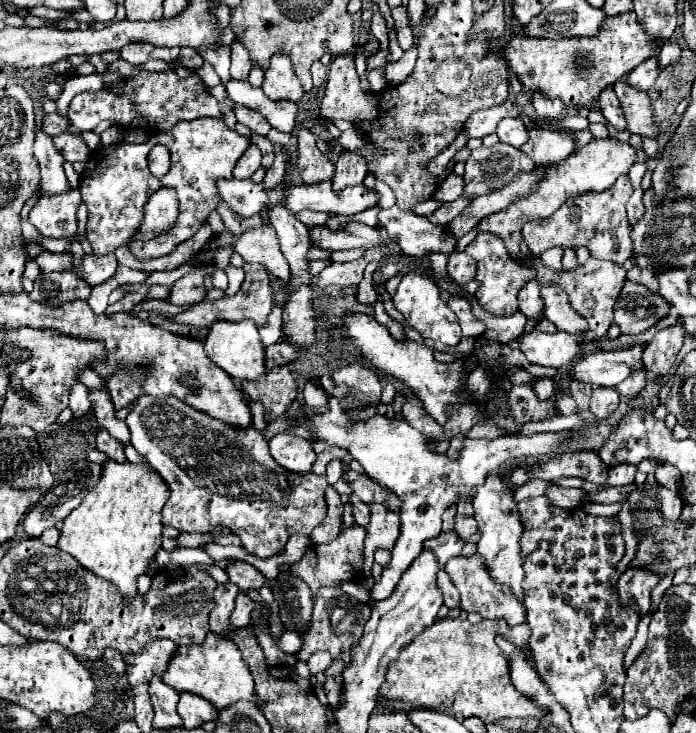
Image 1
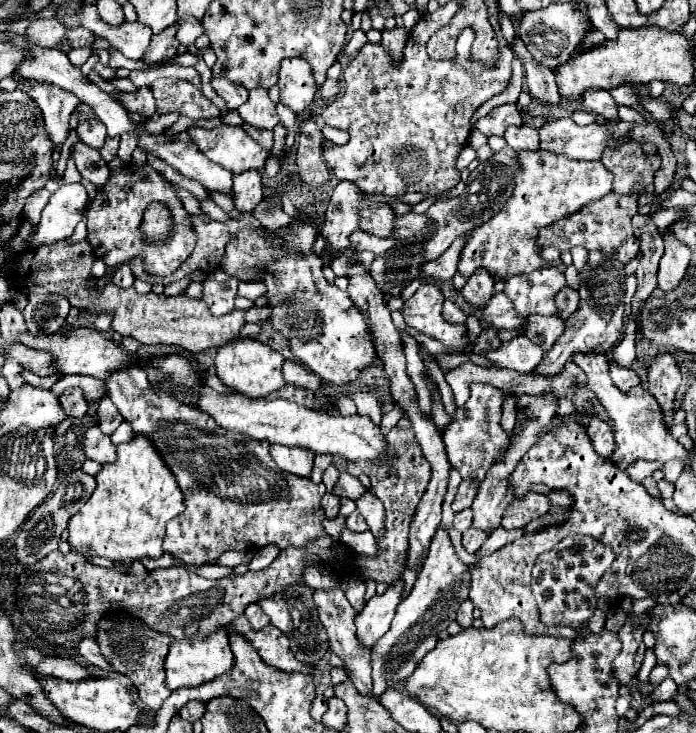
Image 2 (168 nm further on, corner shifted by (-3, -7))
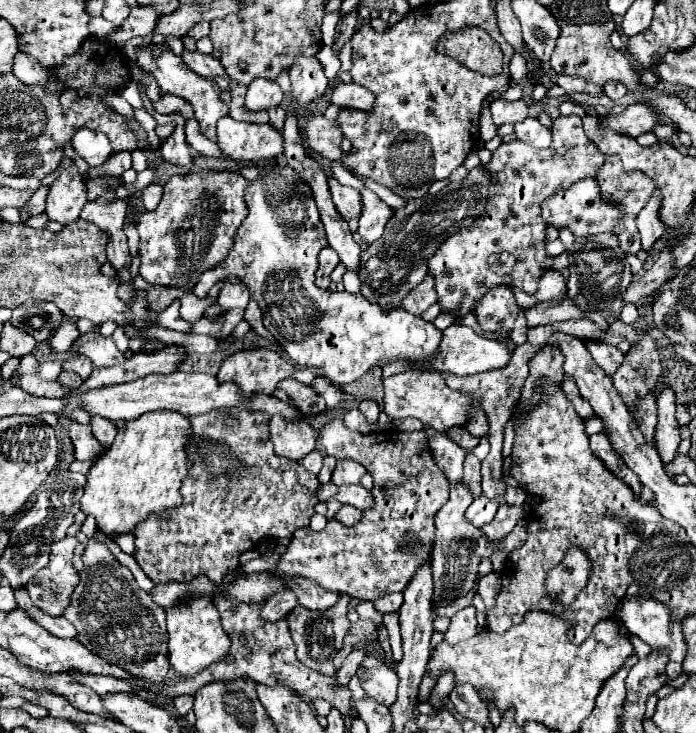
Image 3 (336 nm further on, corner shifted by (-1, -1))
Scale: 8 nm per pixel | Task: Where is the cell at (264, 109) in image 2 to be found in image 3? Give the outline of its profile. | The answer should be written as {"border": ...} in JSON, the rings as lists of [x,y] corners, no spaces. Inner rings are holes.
{"border":[[[258,78],[248,86],[248,94],[246,94],[246,106],[254,112],[258,110],[268,110],[274,106],[280,106],[284,100],[284,92],[282,88],[274,82],[274,80],[266,80],[266,78]]]}

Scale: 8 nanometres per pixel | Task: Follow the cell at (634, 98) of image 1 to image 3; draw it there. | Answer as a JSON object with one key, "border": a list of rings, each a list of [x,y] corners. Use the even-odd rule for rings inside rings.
{"border":[[[658,190],[638,214],[638,230],[642,234],[642,250],[650,252],[654,242],[660,240],[660,236],[664,234],[664,226],[662,222],[658,222]]]}

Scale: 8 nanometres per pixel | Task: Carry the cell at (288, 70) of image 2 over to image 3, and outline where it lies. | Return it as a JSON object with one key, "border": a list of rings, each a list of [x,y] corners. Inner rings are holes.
{"border":[[[316,56],[312,58],[296,58],[290,68],[292,80],[292,100],[294,102],[312,102],[318,96],[324,96],[328,90],[328,78],[324,76],[322,64]]]}

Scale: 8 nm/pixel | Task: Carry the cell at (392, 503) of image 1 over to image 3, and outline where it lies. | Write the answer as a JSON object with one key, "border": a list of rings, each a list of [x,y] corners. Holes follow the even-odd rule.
{"border":[[[338,460],[334,472],[332,472],[332,482],[336,486],[342,484],[358,484],[360,478],[366,474],[366,468],[354,460]]]}

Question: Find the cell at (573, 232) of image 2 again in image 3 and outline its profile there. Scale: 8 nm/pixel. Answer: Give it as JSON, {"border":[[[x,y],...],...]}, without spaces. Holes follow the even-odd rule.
{"border":[[[584,178],[582,182],[570,186],[568,190],[546,198],[542,202],[542,216],[546,224],[552,224],[556,228],[570,228],[574,236],[588,236],[598,232],[612,232],[612,228],[618,224],[618,218],[622,218],[622,206],[602,202],[594,178]]]}

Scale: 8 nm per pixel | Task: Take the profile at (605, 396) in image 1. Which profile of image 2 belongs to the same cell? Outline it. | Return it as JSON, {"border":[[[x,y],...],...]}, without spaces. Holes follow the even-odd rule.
{"border":[[[592,414],[590,418],[590,424],[588,424],[588,436],[596,448],[596,452],[600,456],[608,456],[612,454],[612,426],[602,420],[598,414]]]}

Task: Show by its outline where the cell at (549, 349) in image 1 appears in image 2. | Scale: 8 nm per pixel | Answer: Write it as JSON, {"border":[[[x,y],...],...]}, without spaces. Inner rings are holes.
{"border":[[[516,336],[508,344],[500,344],[494,352],[488,354],[488,360],[492,360],[500,368],[510,368],[518,372],[534,372],[546,352],[528,340],[528,336]]]}

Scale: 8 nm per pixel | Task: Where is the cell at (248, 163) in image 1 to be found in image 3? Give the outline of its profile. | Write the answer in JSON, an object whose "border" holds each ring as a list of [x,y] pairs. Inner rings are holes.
{"border":[[[192,168],[172,176],[164,186],[164,196],[158,208],[154,212],[142,212],[136,224],[140,232],[140,246],[138,246],[142,260],[140,276],[148,284],[192,290],[206,270],[212,270],[218,264],[222,264],[228,256],[228,250],[234,244],[236,230],[240,228],[240,224],[248,214],[244,202],[246,182],[248,180],[242,178],[238,172],[214,170],[214,168]]]}

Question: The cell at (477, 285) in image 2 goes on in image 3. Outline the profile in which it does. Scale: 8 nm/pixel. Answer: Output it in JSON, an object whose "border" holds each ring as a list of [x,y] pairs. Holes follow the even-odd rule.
{"border":[[[496,286],[488,290],[486,298],[476,306],[478,324],[484,330],[498,332],[510,338],[514,344],[526,342],[526,318],[524,310],[516,304],[516,298],[508,286]]]}

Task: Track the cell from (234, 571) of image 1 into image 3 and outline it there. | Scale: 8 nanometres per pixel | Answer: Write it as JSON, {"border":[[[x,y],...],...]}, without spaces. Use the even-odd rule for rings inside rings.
{"border":[[[344,596],[326,612],[314,612],[314,610],[304,608],[304,606],[296,606],[294,614],[288,616],[290,634],[292,634],[292,640],[298,648],[296,654],[298,654],[298,660],[304,666],[308,666],[312,670],[318,670],[320,674],[326,674],[326,676],[336,674],[336,668],[334,668],[332,660],[338,654],[338,650],[342,648],[342,640],[346,636],[346,630],[350,628],[350,620],[346,618],[346,610],[348,610],[348,600]]]}

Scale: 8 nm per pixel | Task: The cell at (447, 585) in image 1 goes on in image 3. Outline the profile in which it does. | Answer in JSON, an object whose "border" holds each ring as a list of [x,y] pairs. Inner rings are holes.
{"border":[[[468,606],[468,608],[460,610],[450,620],[448,630],[444,632],[444,640],[448,644],[456,644],[456,642],[462,642],[462,640],[472,638],[476,632],[478,632],[478,626],[476,626],[476,610],[474,610],[474,606]]]}

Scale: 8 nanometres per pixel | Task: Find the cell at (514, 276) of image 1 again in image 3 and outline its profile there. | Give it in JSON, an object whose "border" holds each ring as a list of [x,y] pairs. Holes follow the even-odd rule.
{"border":[[[546,270],[538,280],[538,292],[534,294],[534,298],[538,302],[546,302],[546,300],[558,298],[562,294],[566,294],[566,282],[564,282],[562,274],[556,270]]]}

